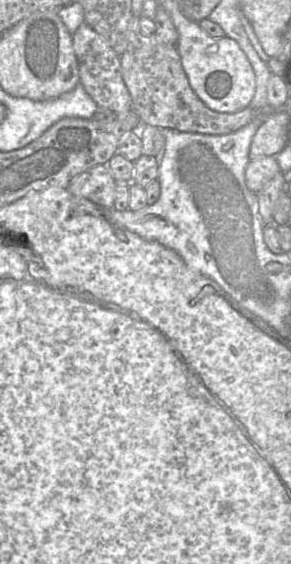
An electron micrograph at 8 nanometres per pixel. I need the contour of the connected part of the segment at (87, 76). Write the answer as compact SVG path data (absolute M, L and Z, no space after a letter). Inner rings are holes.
M86 22L72 35L72 45L78 62L80 83L96 105L116 114L131 111L132 99L122 78L120 56Z

